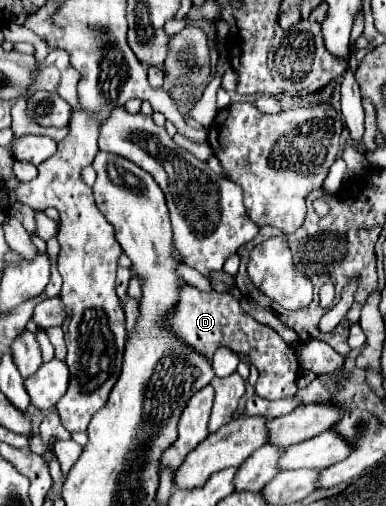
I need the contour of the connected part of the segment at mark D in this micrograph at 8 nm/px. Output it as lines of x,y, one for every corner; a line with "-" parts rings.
185,283
179,287
179,301
175,305
175,313
171,313
165,321
169,331
175,331
177,339
185,345
193,347
199,355
209,359
209,345
229,347
237,355
247,355
251,363
259,369
257,395
269,401
293,397
297,393
297,373
299,363
295,351
267,325
257,323
253,317
245,315
239,307
239,299
227,293
215,291
199,291
197,287

